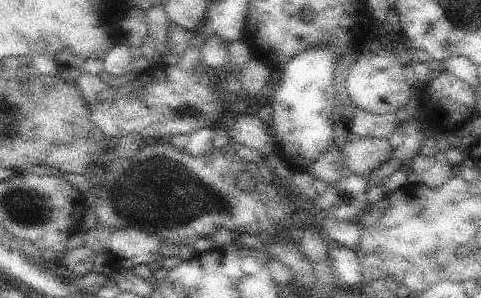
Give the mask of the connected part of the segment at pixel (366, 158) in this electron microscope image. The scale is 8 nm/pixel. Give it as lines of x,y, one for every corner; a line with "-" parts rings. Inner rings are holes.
350,131
346,133
344,147
340,147
344,169
352,171
352,175
362,177
374,173
380,165
384,165
384,161
390,159
392,151
394,149
386,139
362,139

